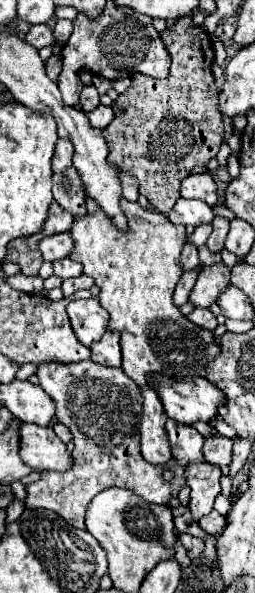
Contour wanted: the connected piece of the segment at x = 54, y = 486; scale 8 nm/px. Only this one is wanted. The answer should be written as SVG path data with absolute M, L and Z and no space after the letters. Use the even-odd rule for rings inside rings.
M86 359L74 365L58 365L58 363L40 363L38 365L38 379L40 379L40 387L54 399L56 403L56 419L66 425L72 433L72 441L74 441L74 469L70 473L42 473L42 479L38 483L30 483L26 485L28 497L26 497L26 507L30 509L48 509L58 513L62 519L66 519L70 525L74 525L76 529L86 529L84 525L84 513L88 503L92 501L92 497L108 487L124 487L130 489L132 493L140 495L142 499L150 501L150 503L158 503L158 505L166 505L172 497L176 497L180 493L180 489L186 485L186 477L184 471L190 463L196 461L206 461L202 455L202 445L204 445L204 437L190 425L182 425L176 423L174 419L170 419L170 431L168 433L168 443L170 443L170 451L172 451L172 459L166 465L152 465L148 463L142 453L140 453L140 443L138 443L138 429L140 429L140 415L142 415L142 395L138 385L126 377L126 373L120 367L104 367L104 365L96 365L94 361ZM170 467L176 475L176 481L166 483L162 479L162 471Z

